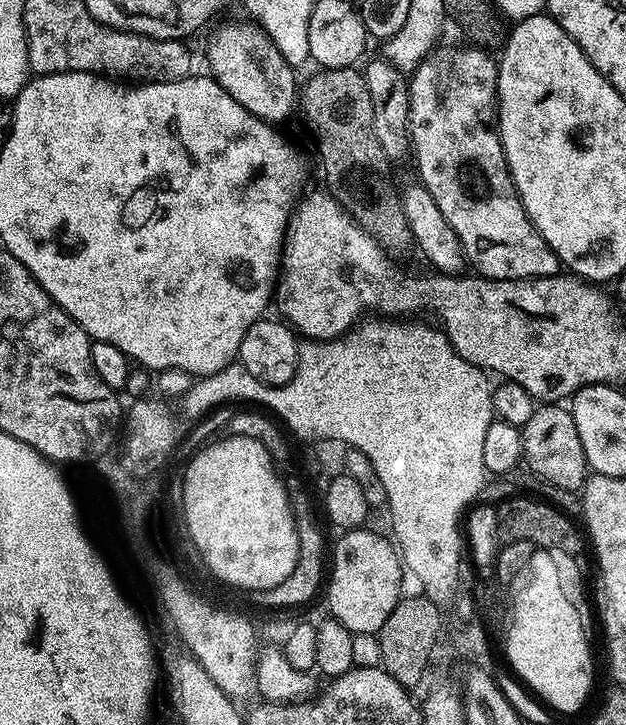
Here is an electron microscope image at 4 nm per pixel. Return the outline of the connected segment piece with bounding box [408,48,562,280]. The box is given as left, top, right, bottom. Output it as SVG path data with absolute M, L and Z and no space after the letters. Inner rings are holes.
M452 48L444 64L440 64L436 54L423 60L408 81L410 152L413 157L416 155L419 183L424 184L434 202L438 202L442 218L450 222L454 234L458 234L462 242L467 263L471 267L473 264L479 275L487 276L489 280L534 280L537 276L554 276L561 271L561 262L542 234L538 234L516 195L500 134L494 123L498 116L497 71L494 56L480 48Z

